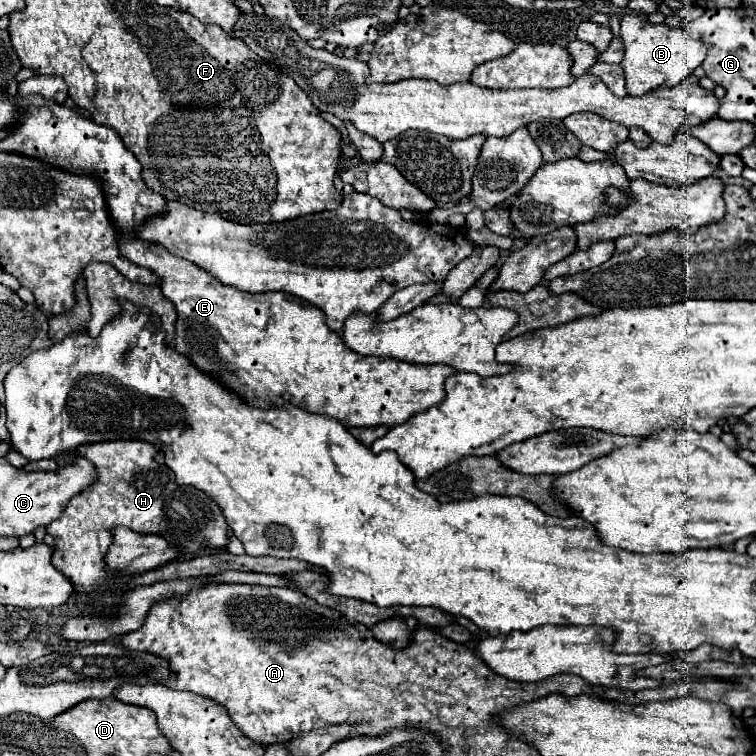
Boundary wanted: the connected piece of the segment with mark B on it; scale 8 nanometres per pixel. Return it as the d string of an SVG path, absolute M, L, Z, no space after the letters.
M625 15L621 19L621 41L625 45L621 67L625 71L629 95L645 95L661 85L675 87L707 57L707 45L691 39L681 27L671 29L667 25L653 25L641 15Z

